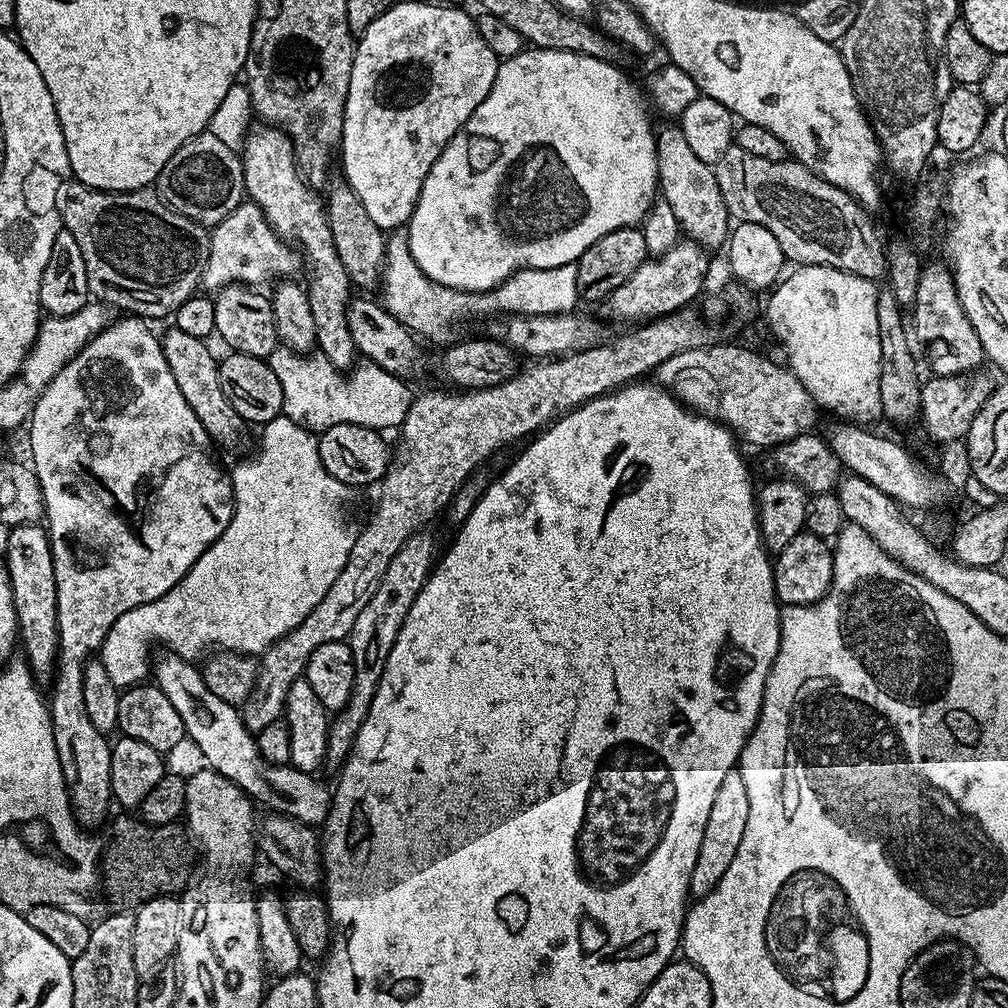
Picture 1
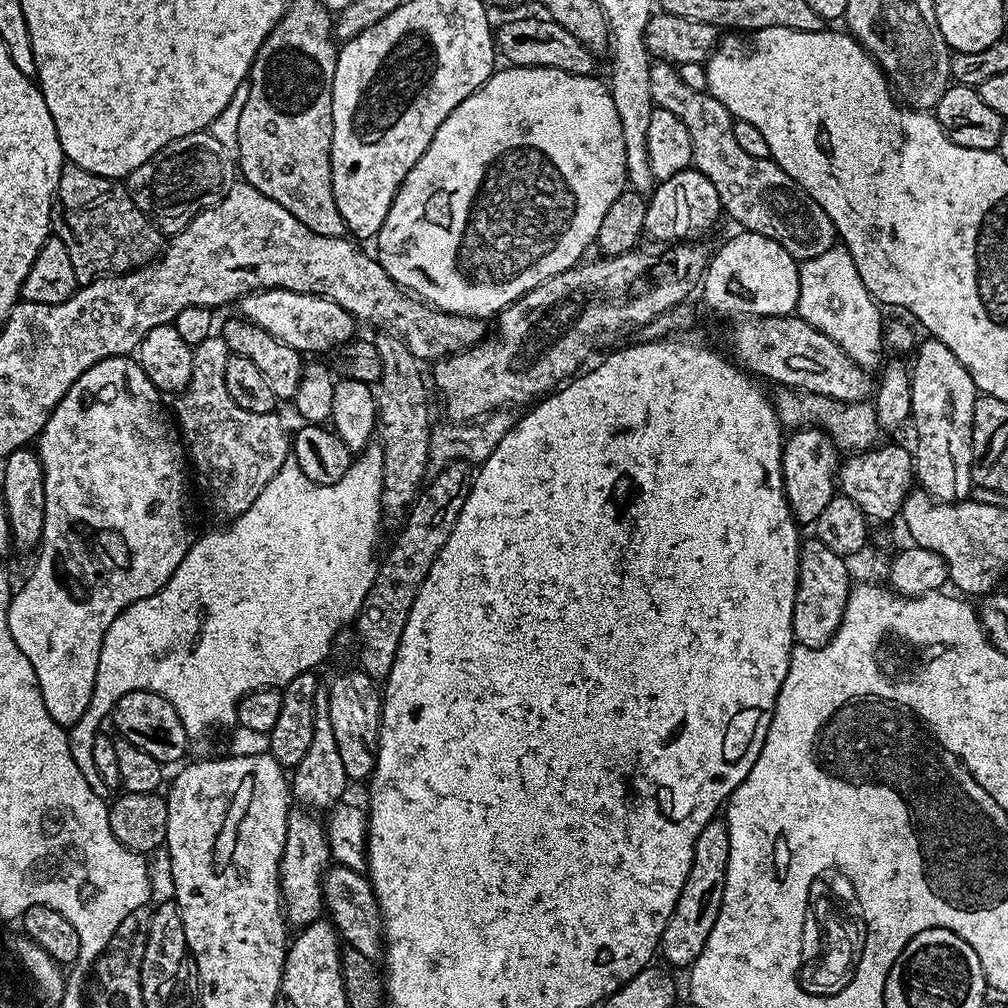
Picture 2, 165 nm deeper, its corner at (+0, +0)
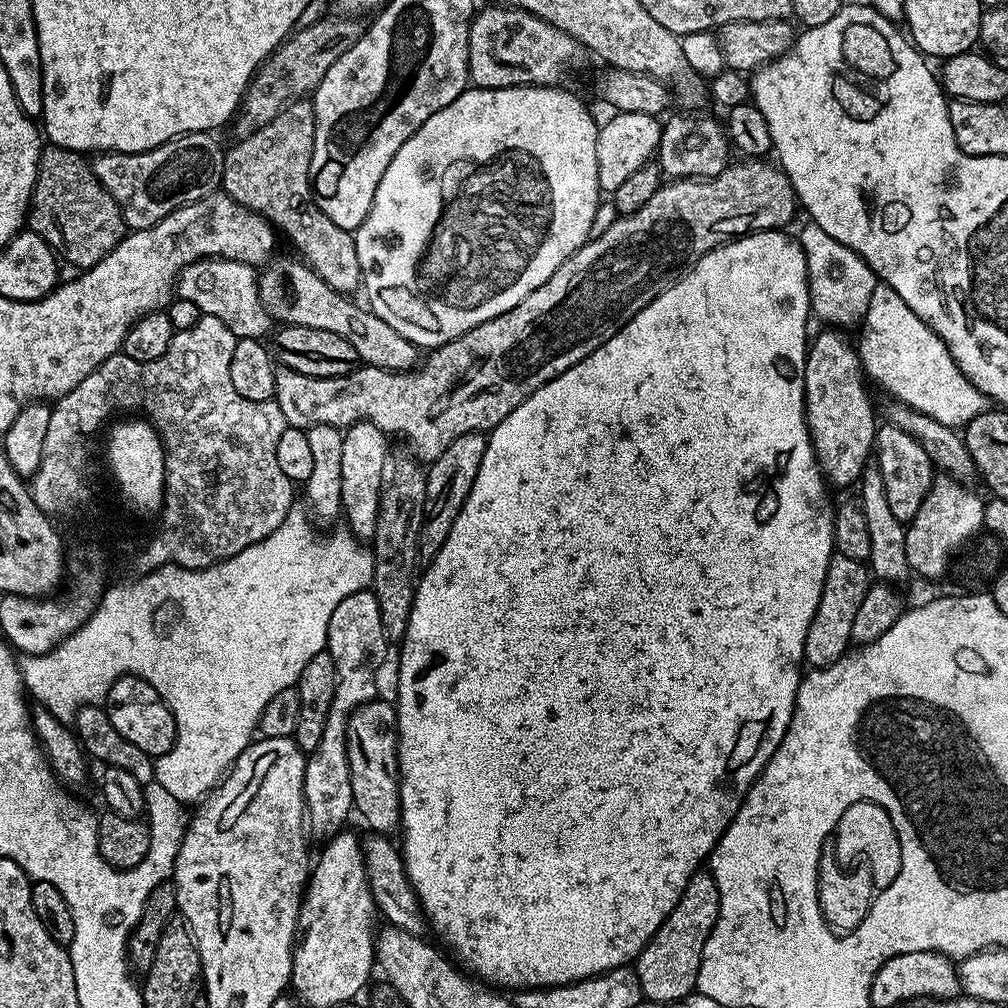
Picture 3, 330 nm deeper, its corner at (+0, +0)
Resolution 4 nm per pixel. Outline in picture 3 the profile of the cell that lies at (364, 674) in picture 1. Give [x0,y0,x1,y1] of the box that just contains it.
[419,432,486,558]

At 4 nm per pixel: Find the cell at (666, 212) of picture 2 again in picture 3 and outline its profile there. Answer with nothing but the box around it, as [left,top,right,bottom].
[658,110,730,178]

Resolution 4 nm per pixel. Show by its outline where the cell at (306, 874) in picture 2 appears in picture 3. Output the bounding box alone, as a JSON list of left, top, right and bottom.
[304,590,390,838]

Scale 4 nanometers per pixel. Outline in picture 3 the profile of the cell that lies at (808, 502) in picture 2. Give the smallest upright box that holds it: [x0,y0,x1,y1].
[804,330,876,488]

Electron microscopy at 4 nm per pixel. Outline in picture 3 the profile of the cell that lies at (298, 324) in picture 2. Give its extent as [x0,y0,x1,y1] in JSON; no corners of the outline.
[175,258,273,340]

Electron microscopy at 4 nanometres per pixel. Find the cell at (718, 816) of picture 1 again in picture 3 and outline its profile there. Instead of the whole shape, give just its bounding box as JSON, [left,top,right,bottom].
[634,870,720,1005]

